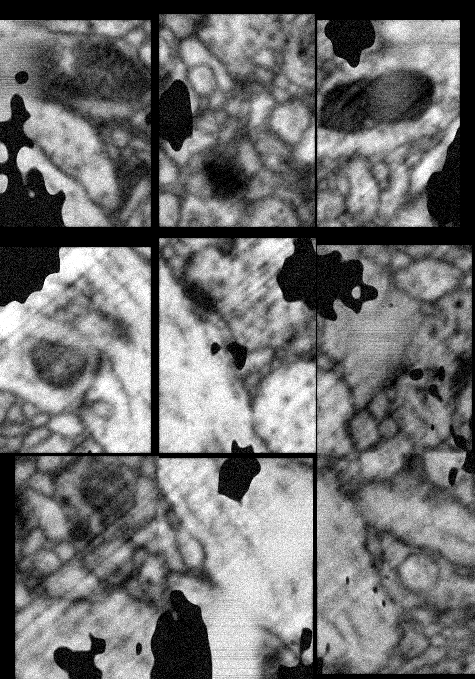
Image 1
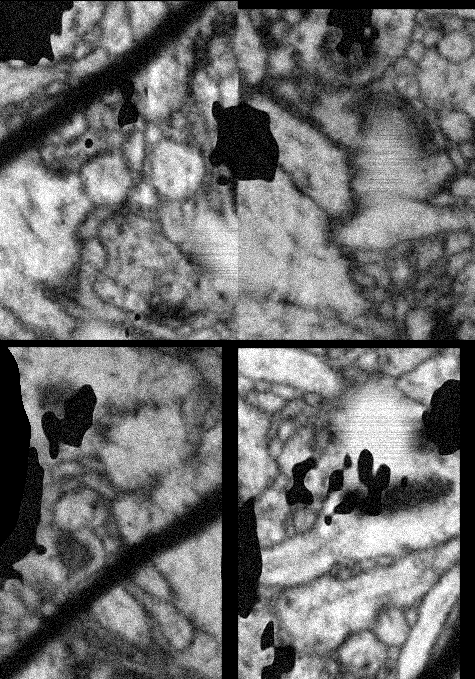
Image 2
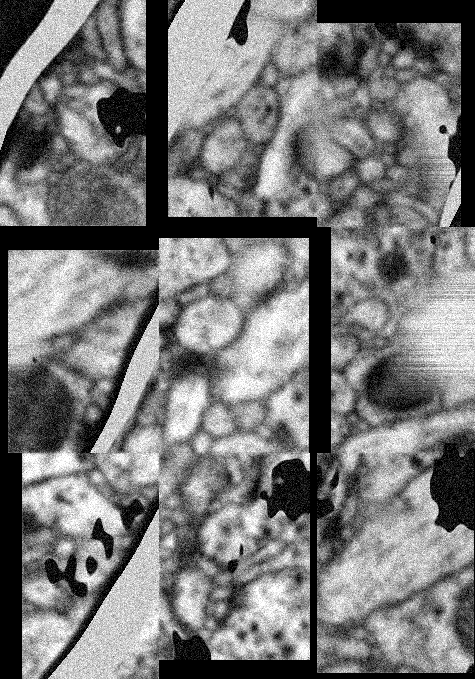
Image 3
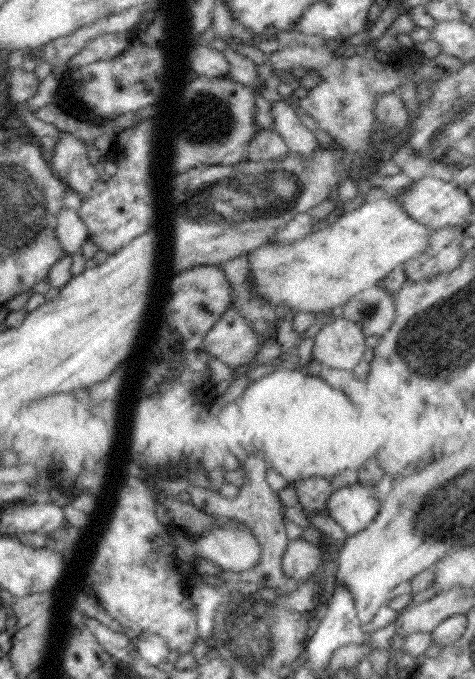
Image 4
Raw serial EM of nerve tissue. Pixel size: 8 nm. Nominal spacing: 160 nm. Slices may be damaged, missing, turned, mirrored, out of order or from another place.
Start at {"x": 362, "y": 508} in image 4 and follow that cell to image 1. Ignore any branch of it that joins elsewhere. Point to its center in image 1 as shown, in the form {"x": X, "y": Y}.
{"x": 448, "y": 457}

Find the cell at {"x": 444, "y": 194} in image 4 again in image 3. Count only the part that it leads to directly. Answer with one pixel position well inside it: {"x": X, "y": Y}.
{"x": 285, "y": 3}

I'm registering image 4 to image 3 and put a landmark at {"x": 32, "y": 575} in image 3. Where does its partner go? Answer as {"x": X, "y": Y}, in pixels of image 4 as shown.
{"x": 303, "y": 91}

